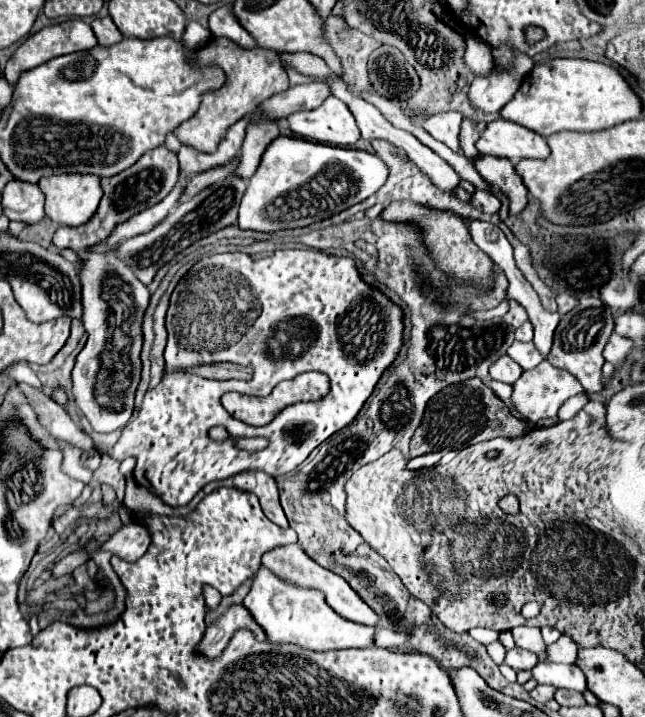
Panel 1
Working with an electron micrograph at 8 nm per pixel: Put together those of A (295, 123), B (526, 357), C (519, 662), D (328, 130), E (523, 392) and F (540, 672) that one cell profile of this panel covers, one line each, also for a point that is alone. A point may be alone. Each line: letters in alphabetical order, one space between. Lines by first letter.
A D
B
C
E
F

